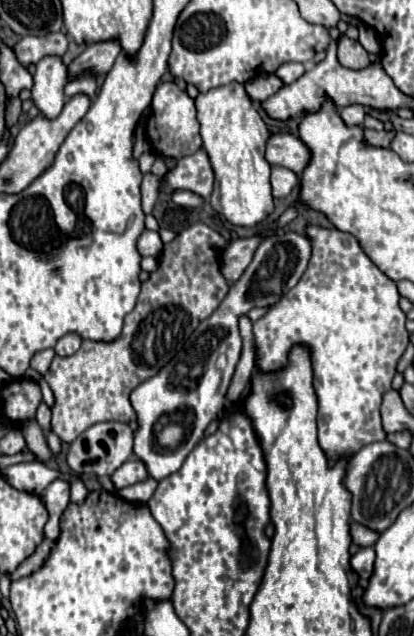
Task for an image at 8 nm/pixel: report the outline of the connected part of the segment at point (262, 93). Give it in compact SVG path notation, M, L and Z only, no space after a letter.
M261 73L261 75L253 77L251 81L247 81L245 83L245 89L247 89L247 95L251 97L251 101L267 101L283 85L285 83L275 73Z

